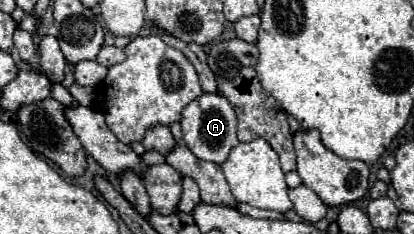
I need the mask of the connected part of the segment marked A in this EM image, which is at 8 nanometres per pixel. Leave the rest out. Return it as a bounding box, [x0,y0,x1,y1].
[182,93,238,165]

